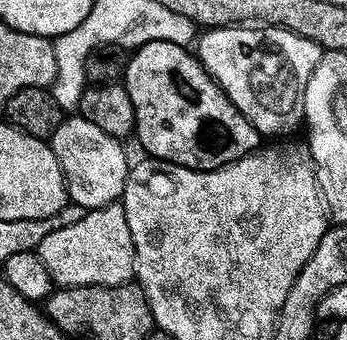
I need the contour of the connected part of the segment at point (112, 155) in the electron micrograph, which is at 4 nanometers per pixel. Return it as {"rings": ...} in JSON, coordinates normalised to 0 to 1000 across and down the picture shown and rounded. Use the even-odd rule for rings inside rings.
{"rings":[[[193,344],[164,368],[141,418],[182,500],[202,594],[259,615],[314,603],[352,576],[366,541],[372,465],[354,447],[357,424],[346,412],[285,379],[265,356],[236,344]]]}

